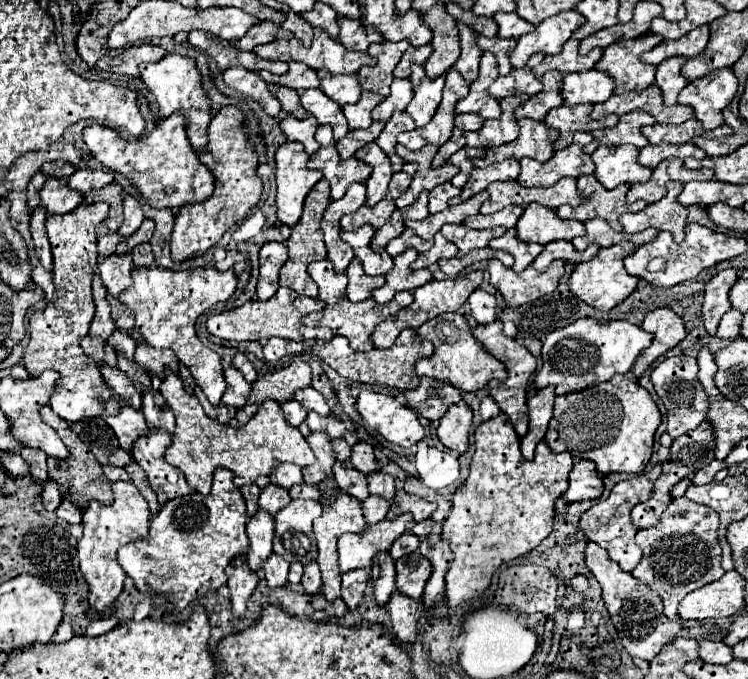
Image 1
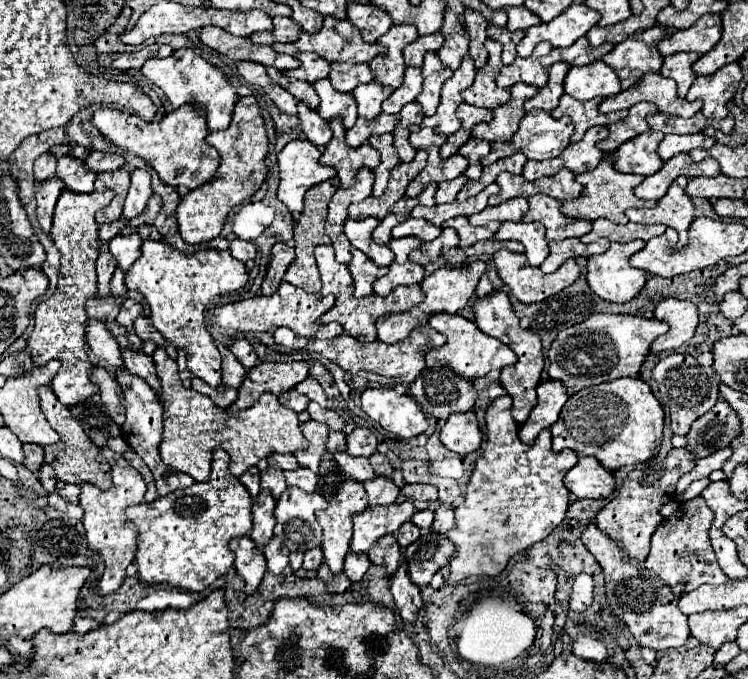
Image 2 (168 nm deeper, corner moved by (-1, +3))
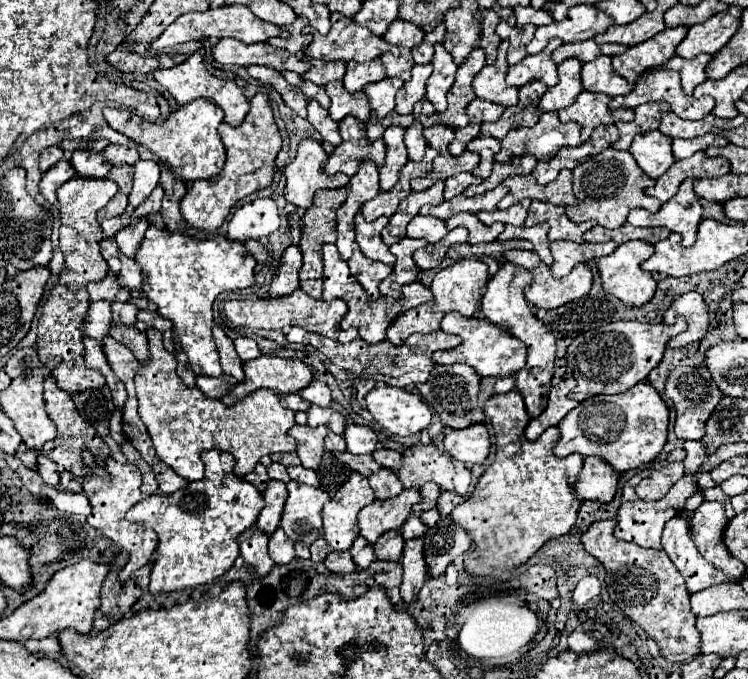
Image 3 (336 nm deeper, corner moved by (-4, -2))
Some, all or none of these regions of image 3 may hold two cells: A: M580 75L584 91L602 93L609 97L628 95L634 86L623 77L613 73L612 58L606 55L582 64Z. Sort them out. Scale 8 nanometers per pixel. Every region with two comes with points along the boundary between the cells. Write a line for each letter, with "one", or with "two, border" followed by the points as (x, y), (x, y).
A: one

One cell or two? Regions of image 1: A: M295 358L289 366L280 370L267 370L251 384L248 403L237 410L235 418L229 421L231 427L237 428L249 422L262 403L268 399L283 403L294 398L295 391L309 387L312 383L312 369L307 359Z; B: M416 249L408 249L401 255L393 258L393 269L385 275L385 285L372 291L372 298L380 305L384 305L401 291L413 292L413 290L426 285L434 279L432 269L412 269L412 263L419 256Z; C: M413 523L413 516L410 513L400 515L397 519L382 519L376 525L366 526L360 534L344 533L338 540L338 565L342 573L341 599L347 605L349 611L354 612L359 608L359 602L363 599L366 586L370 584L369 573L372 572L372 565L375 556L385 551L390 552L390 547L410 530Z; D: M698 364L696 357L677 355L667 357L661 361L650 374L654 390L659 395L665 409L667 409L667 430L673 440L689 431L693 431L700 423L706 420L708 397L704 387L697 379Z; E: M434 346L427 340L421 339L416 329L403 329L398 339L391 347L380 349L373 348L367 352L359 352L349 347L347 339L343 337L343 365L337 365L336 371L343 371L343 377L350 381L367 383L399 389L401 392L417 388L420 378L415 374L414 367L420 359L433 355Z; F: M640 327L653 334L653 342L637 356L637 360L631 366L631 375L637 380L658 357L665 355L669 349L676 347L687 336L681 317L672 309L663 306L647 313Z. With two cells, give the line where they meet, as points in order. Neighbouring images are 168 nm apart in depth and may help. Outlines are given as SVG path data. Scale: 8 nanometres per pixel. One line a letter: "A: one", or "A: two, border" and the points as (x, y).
A: one
B: one
C: two, border (369, 572), (364, 568), (355, 568), (342, 574)
D: one
E: one
F: one

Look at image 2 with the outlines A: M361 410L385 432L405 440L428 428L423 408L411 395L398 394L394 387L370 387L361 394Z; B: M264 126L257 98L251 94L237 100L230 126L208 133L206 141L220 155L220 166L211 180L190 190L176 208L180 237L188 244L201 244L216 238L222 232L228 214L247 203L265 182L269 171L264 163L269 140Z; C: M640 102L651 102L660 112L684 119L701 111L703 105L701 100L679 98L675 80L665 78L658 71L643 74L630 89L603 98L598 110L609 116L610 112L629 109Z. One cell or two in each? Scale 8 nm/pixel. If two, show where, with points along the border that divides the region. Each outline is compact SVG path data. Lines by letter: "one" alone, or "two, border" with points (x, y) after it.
A: one
B: one
C: one

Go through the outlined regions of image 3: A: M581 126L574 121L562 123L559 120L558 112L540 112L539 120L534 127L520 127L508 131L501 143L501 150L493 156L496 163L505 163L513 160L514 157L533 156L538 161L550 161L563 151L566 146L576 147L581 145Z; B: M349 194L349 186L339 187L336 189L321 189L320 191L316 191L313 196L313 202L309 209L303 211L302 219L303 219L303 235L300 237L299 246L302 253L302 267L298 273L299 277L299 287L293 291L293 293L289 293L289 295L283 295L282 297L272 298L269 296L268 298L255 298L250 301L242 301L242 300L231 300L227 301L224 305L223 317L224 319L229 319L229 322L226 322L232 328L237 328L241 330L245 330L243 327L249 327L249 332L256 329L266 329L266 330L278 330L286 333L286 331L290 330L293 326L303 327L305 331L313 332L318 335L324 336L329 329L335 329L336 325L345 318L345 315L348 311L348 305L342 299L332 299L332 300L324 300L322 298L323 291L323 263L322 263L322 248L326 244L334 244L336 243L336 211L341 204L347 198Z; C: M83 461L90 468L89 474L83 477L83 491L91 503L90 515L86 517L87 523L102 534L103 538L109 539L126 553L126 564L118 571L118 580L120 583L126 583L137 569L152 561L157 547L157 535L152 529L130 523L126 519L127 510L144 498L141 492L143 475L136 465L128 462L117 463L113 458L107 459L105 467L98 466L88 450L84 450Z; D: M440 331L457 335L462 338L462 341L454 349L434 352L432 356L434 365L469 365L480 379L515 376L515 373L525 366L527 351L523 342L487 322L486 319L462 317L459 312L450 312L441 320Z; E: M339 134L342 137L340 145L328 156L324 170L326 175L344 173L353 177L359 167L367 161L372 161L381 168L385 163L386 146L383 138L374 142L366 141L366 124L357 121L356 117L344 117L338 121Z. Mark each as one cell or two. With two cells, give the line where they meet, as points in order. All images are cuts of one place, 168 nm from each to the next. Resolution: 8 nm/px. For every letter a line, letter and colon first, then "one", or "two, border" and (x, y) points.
A: one
B: two, border (297, 288), (315, 298), (321, 298)
C: one
D: one
E: one

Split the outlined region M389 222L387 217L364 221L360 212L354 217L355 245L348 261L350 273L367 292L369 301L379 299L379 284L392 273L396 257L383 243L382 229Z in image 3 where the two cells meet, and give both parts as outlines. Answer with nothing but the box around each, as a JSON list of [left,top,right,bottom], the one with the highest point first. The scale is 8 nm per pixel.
[[354,212,396,266],[348,245,392,301]]

